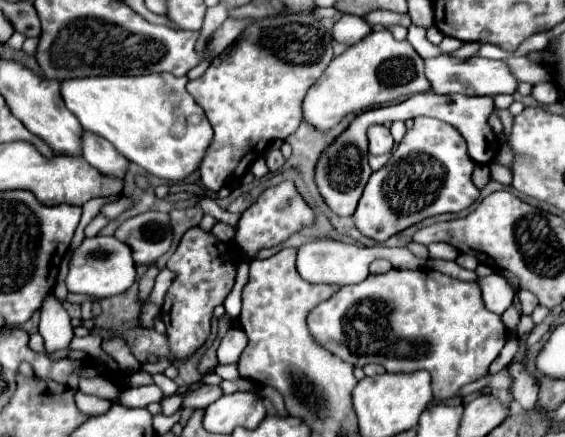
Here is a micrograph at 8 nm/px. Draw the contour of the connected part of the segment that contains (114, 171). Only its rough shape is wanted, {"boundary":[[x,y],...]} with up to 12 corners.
{"boundary":[[84,132],[82,156],[104,176],[124,180],[130,162],[108,140]]}

